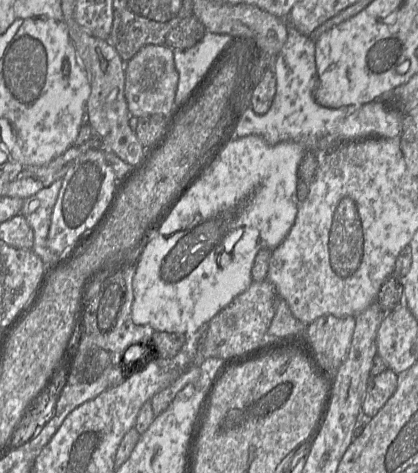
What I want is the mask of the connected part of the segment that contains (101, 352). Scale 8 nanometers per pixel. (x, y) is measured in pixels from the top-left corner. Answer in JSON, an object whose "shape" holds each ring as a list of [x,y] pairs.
{"shape":[[[83,334],[67,383],[93,382],[110,366],[121,366],[121,369],[128,371],[122,357],[95,346],[91,338]]]}

